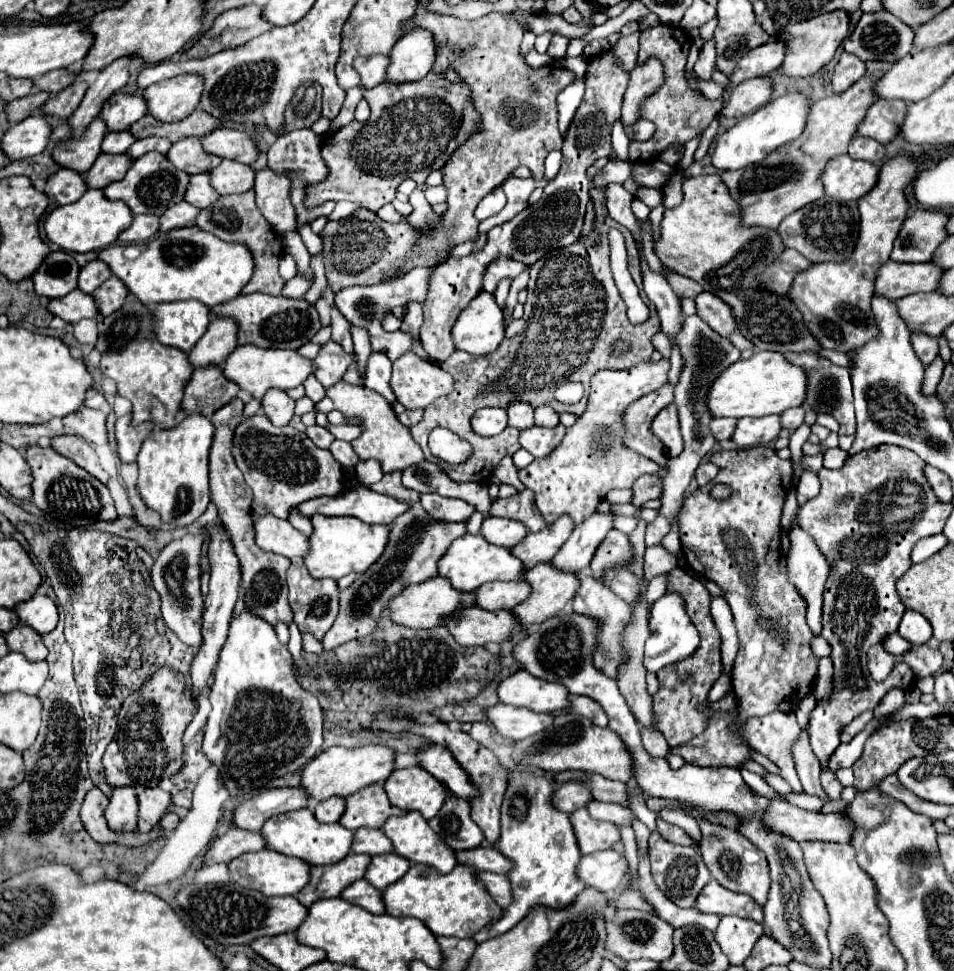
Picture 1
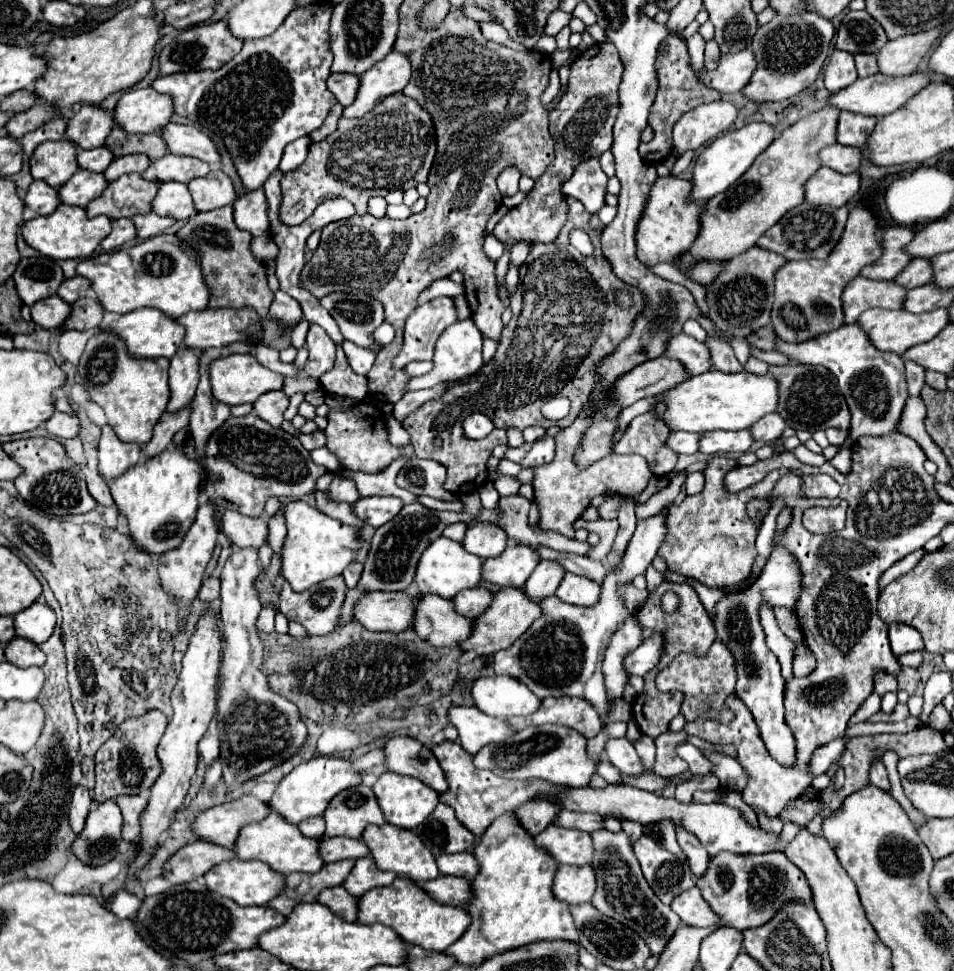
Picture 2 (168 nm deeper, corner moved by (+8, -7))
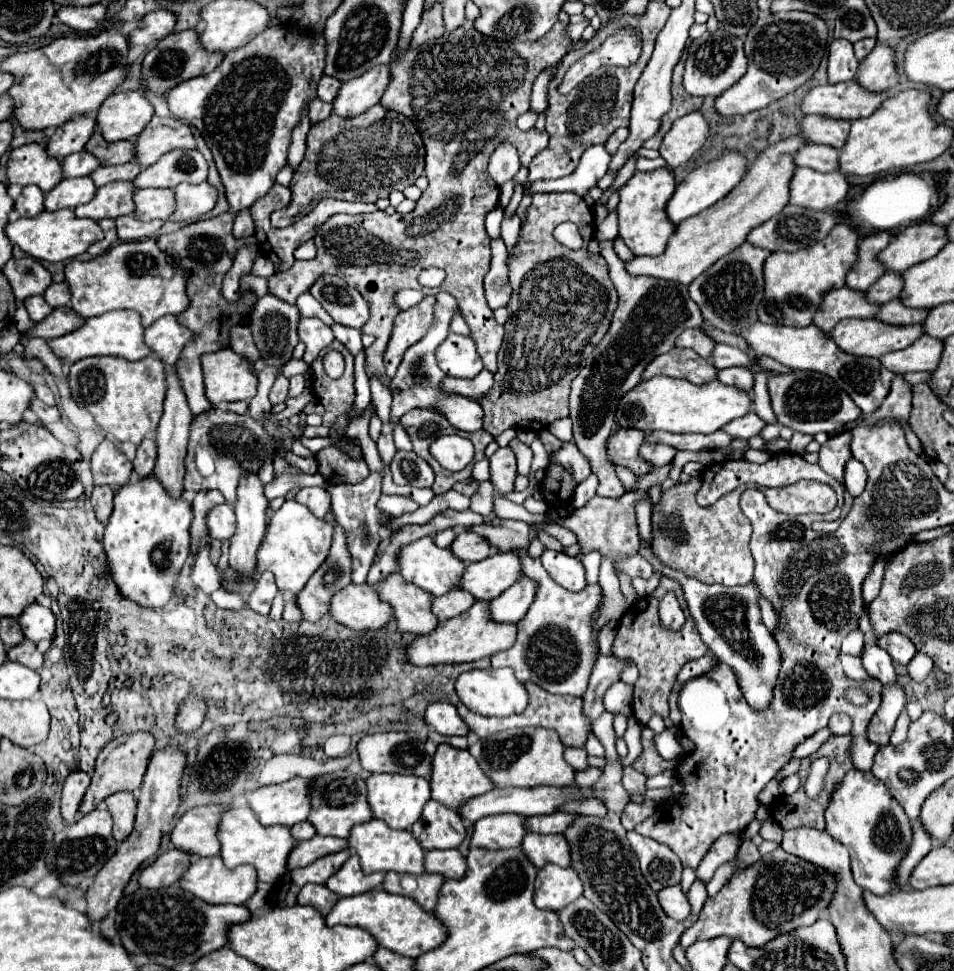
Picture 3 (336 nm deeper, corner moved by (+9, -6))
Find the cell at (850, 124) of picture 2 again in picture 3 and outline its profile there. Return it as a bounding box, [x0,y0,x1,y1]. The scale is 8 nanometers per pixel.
[802,115,850,149]

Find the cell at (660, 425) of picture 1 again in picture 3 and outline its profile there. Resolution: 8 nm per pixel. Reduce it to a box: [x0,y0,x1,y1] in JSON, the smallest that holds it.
[608,427,654,475]

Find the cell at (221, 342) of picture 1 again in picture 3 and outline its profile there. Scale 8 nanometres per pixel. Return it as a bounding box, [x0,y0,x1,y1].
[154,367,192,497]

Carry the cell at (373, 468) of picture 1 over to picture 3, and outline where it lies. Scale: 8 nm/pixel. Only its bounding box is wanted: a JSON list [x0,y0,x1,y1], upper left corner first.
[296,487,332,517]

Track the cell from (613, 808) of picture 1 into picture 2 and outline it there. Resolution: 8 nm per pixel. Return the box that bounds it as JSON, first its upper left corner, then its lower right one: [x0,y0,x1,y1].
[553,810,603,832]

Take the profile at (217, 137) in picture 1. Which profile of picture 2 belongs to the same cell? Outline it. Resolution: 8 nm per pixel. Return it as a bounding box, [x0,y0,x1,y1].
[161,124,221,164]

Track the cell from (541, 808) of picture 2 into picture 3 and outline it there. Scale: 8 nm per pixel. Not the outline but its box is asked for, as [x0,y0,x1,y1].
[470,813,528,849]

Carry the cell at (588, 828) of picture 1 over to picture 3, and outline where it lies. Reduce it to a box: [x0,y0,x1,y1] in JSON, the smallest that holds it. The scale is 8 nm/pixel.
[522,833,570,869]

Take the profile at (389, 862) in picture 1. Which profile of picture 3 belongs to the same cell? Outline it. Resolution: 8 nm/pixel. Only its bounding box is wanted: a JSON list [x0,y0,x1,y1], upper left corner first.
[326,853,386,897]

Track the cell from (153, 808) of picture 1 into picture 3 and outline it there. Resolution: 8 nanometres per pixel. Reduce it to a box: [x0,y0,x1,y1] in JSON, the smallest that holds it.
[106,793,136,843]

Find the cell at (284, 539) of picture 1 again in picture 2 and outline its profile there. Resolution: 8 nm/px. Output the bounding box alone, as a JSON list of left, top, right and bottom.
[221,510,267,548]

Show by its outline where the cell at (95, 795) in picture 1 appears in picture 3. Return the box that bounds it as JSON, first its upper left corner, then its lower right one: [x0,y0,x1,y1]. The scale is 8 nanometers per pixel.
[62,771,90,825]

